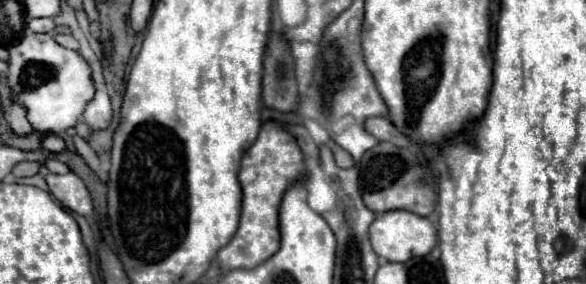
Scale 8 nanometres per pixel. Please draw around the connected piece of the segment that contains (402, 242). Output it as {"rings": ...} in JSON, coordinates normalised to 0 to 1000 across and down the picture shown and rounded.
{"rings":[[[667,739],[667,746],[657,746],[657,754],[643,761],[643,775],[633,789],[630,838],[633,838],[637,880],[650,908],[657,908],[664,923],[695,923],[698,908],[725,901],[742,873],[746,810],[742,810],[739,782],[725,761],[705,754],[698,739]]]}

